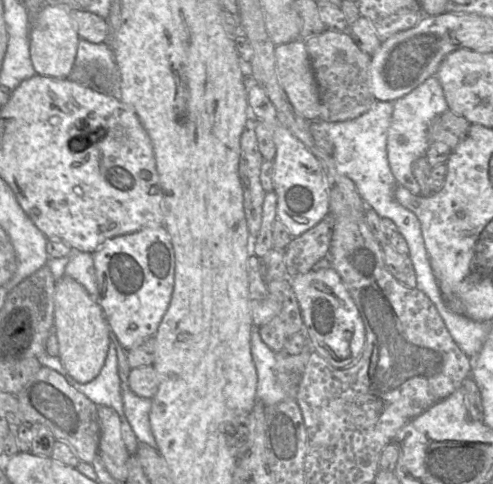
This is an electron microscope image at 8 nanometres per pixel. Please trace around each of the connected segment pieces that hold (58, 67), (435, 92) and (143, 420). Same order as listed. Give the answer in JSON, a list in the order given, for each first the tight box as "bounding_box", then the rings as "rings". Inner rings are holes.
[{"bounding_box":[30,6,80,79],"rings":[[[45,6],[33,17],[30,32],[30,58],[36,75],[70,79],[80,40],[70,10],[61,6]]]},{"bounding_box":[387,75,448,195],"rings":[[[435,75],[429,77],[409,94],[394,102],[387,137],[388,161],[398,184],[413,194],[420,195],[421,193],[421,187],[413,173],[413,164],[418,158],[426,156],[431,143],[429,139],[431,122],[448,109],[442,85]]]},{"bounding_box":[111,334,156,447],"rings":[[[111,334],[111,341],[114,343],[118,358],[118,373],[121,380],[121,392],[123,398],[124,415],[129,422],[139,442],[144,442],[156,447],[156,441],[151,430],[149,414],[152,401],[149,398],[139,397],[129,387],[128,378],[132,368],[128,364],[127,351],[123,349]]]}]

